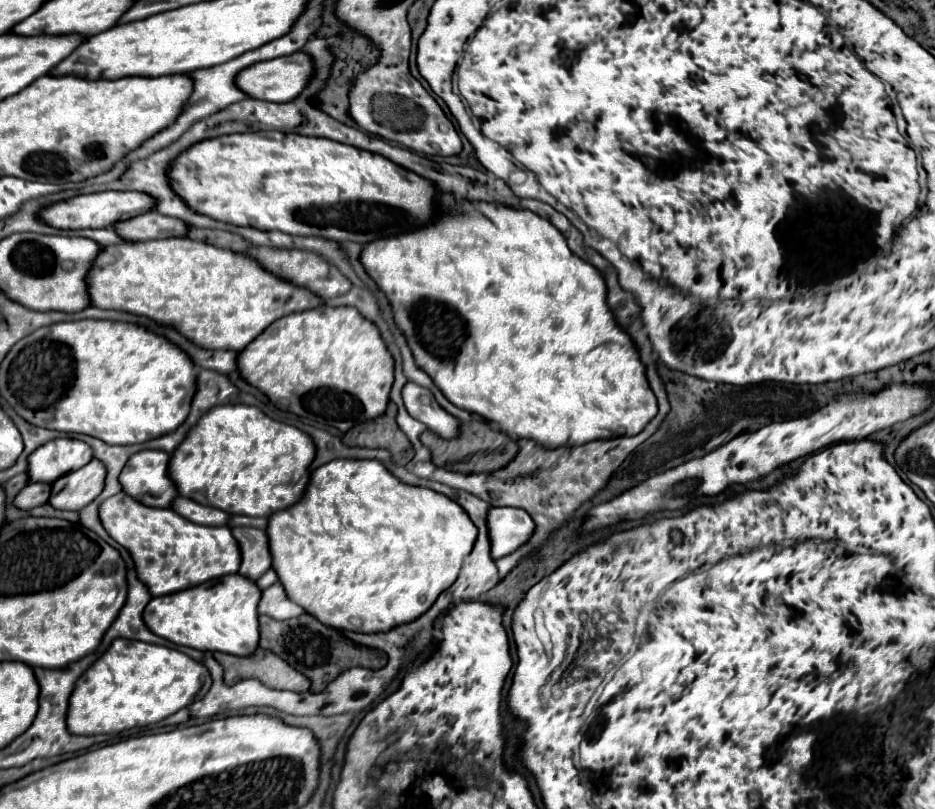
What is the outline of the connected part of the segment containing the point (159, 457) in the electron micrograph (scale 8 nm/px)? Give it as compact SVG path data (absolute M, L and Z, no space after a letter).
M138 451L134 453L120 473L124 493L148 507L170 507L178 495L168 477L170 455L164 451Z

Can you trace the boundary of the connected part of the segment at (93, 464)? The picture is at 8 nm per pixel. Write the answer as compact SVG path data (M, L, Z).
M92 459L82 469L60 477L52 485L52 495L48 503L60 511L80 511L102 493L102 487L104 487L104 465Z

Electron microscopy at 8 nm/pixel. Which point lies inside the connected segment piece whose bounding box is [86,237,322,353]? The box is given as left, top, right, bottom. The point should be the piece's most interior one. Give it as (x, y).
(217, 299)

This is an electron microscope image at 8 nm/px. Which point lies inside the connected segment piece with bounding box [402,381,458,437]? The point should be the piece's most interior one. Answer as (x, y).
(419, 402)

